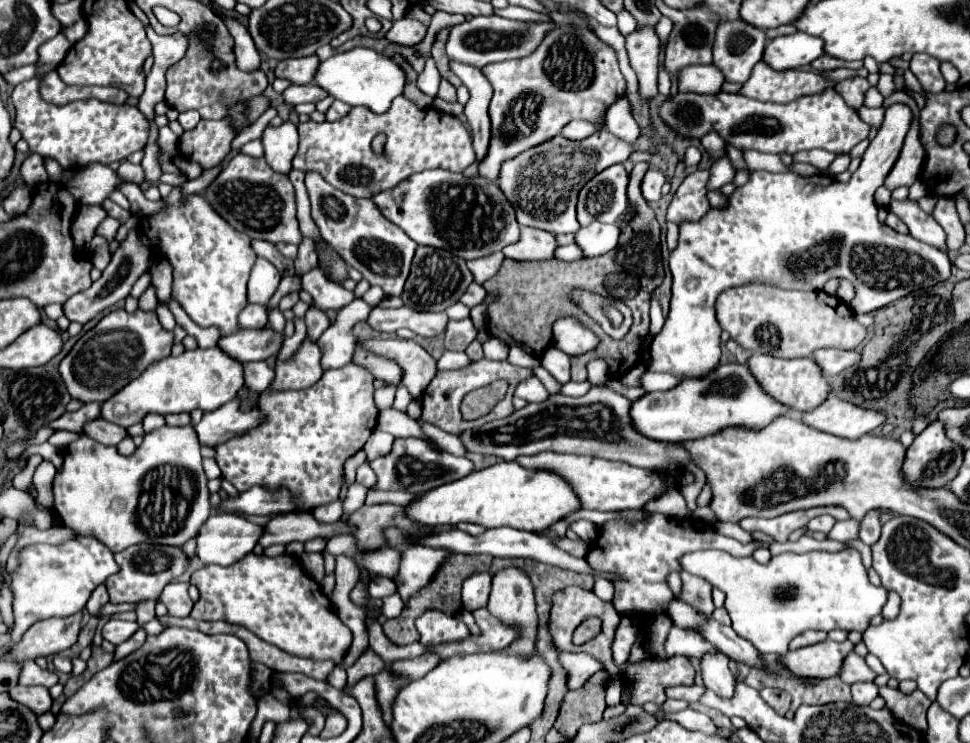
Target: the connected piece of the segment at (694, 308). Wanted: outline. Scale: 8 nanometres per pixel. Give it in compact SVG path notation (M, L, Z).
M891 104L885 112L885 122L863 154L861 166L853 172L847 184L825 174L799 176L793 172L753 172L751 180L737 188L725 210L711 208L709 216L693 224L681 224L679 244L671 252L669 266L673 274L671 310L663 330L651 342L651 372L669 372L683 378L701 378L711 372L721 358L719 336L721 326L715 320L715 298L725 290L741 284L763 282L787 290L821 290L823 284L837 276L853 282L857 296L849 304L855 314L875 312L917 288L931 288L949 278L949 258L943 250L915 240L911 234L893 232L877 218L873 202L875 190L885 182L903 148L905 134L913 122L913 112L907 104Z

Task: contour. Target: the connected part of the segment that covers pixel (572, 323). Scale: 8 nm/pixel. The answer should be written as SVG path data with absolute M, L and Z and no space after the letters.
M565 316L553 324L553 346L563 350L567 356L581 356L597 348L599 338L577 318Z

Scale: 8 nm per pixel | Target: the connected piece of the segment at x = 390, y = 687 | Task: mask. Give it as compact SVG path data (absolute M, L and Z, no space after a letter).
M385 668L383 672L379 672L375 676L375 694L377 694L377 702L381 706L381 718L385 722L385 726L391 724L393 720L393 712L391 712L391 704L395 700L395 696L399 694L399 690L403 686L407 686L411 680L401 678L401 676L393 676L393 672L389 668Z

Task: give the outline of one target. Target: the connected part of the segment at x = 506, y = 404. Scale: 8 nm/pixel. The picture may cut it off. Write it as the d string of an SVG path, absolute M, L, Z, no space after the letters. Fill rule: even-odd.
M479 360L479 362L473 362L471 366L467 368L461 368L461 370L443 370L443 372L437 372L437 376L431 380L431 384L425 388L423 392L423 420L445 430L445 432L451 432L451 434L457 434L459 430L465 430L467 426L479 426L479 424L485 424L489 420L495 420L495 418L505 418L513 412L513 404L511 404L511 398L513 398L513 390L515 386L519 384L519 380L523 378L529 378L531 376L531 370L529 368L519 368L519 366L513 366L509 362L491 362L491 360ZM495 380L507 380L509 384L509 390L505 394L505 398L491 410L491 414L475 420L475 422L465 422L459 418L459 396L465 396L467 392L475 390L475 388L481 388L481 386L487 386Z

